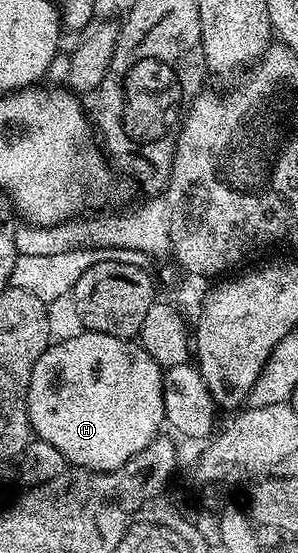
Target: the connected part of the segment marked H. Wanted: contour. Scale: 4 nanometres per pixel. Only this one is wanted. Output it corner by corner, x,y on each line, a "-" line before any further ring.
82,331
75,335
74,338
69,338
66,341
57,341
50,344
49,348
43,351
43,355
39,355
39,359
31,371
31,383
29,384
29,394
27,395
29,428
40,440
51,443
51,447
55,447
55,451
59,451
62,458
70,466
88,469
90,473
109,473
113,469
119,468
123,463
127,463
139,451
147,448
150,442
162,432
161,427
163,428
166,424
162,374
161,366
157,365
155,359
151,359
151,355
147,355
145,348
133,339

